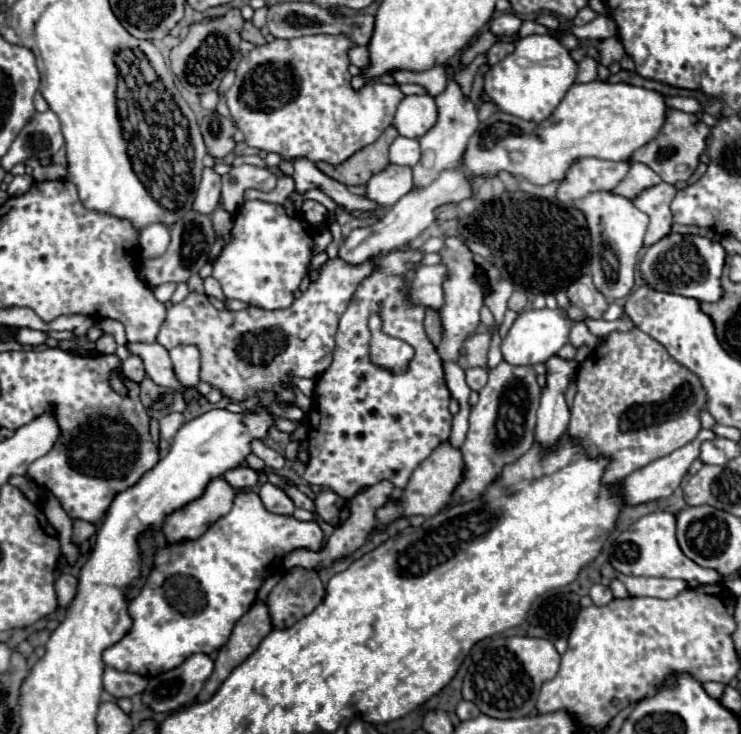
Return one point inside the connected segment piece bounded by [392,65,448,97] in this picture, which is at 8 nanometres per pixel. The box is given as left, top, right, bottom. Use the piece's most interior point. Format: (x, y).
(435, 79)

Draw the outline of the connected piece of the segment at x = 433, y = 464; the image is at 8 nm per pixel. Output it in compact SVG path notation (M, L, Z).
M448 441L440 443L428 459L424 459L416 471L412 473L410 477L410 483L408 487L404 489L402 493L402 499L398 503L386 503L384 507L378 509L376 517L382 525L388 525L392 523L394 519L398 517L412 517L412 515L424 515L424 517L430 517L430 515L436 515L438 511L442 511L446 507L446 503L452 501L452 495L456 491L456 487L462 483L464 479L464 459L462 459L462 451L452 447Z

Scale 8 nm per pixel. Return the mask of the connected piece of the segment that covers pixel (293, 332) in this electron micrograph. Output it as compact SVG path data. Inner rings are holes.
M332 259L320 269L320 277L316 283L312 283L288 309L278 309L278 311L266 311L258 307L248 307L244 311L228 311L228 309L218 311L206 295L190 293L184 301L168 309L166 321L158 333L158 343L166 349L176 345L186 345L186 343L198 343L198 349L202 351L200 379L220 389L222 395L230 401L248 399L260 389L274 391L280 401L294 401L294 393L290 389L280 387L280 383L290 381L290 375L312 379L316 373L324 373L330 367L338 321L346 311L358 283L366 275L370 275L372 269L374 269L374 261L362 263L362 267L350 267L348 263L342 263L342 259Z

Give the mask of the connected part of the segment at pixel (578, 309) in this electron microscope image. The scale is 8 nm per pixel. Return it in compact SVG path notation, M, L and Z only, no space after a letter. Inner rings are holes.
M588 275L578 279L578 283L572 283L566 289L566 293L572 301L572 305L566 309L566 313L574 321L582 321L584 317L598 319L598 317L602 317L602 313L608 307L606 299L602 299L602 295L598 295L598 291L594 291L594 283L590 283Z

